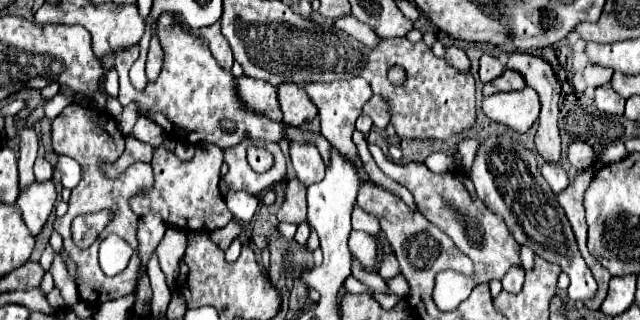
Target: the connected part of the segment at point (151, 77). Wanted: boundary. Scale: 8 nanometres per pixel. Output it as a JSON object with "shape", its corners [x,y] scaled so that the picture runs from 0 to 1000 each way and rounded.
{"shape":[[[247,59],[236,78],[236,125],[227,213],[231,253],[244,253],[244,247],[247,247],[250,216],[253,216],[253,184],[256,184],[256,166],[253,166],[253,153],[250,153],[250,134],[244,103],[245,72]]]}

